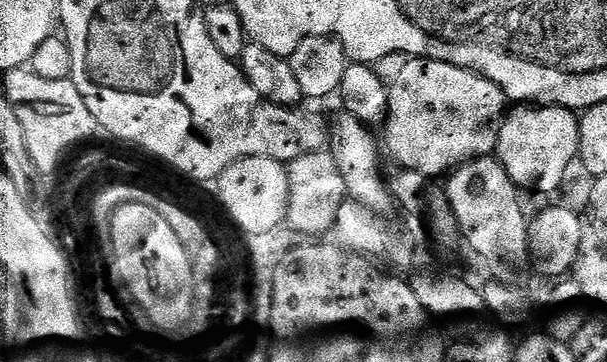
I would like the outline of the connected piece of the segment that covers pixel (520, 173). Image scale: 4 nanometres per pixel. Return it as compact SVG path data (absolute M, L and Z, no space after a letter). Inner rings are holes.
M514 106L500 126L496 157L519 189L554 192L566 180L570 163L579 159L579 117L571 109L557 106Z

